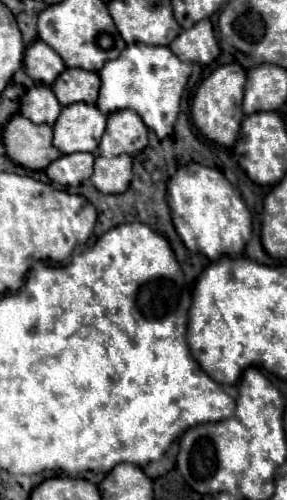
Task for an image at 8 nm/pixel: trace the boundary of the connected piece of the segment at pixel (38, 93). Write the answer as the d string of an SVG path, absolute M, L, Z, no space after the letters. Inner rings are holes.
M36 84L34 88L30 88L24 94L20 106L22 116L32 120L34 124L50 124L50 126L58 120L60 110L62 110L60 102L56 100L52 88L46 84Z

